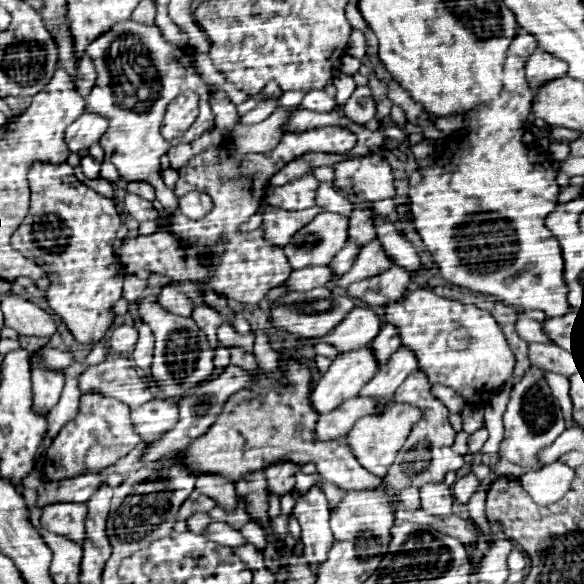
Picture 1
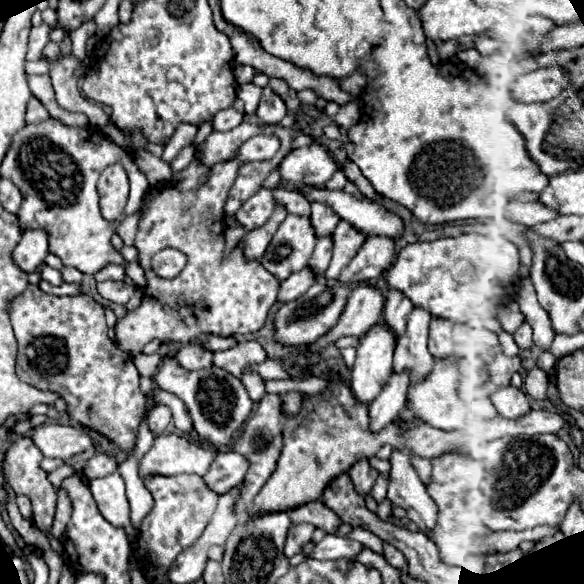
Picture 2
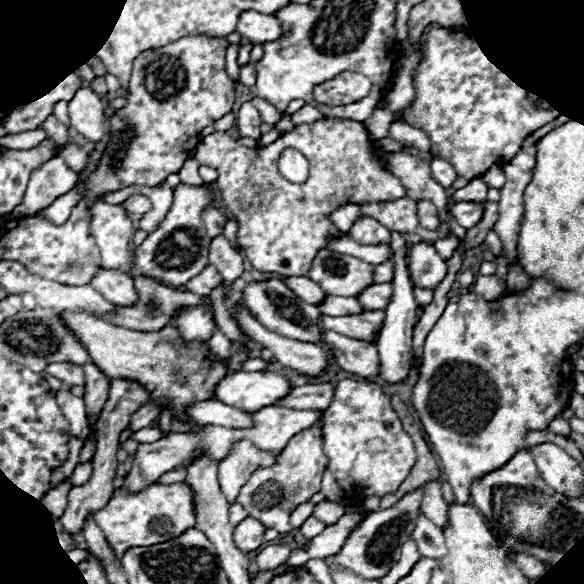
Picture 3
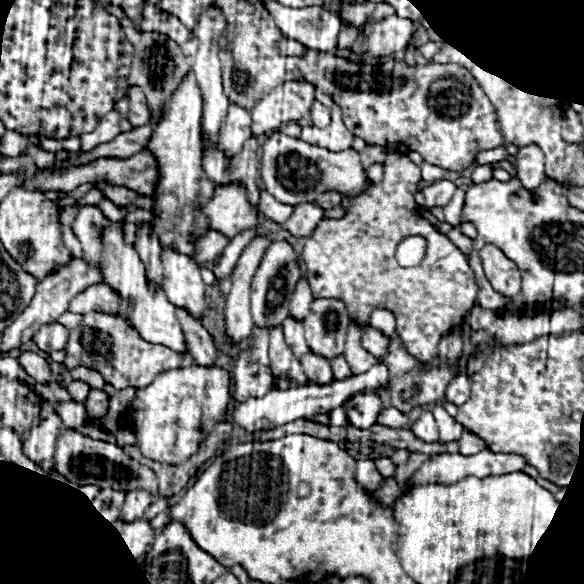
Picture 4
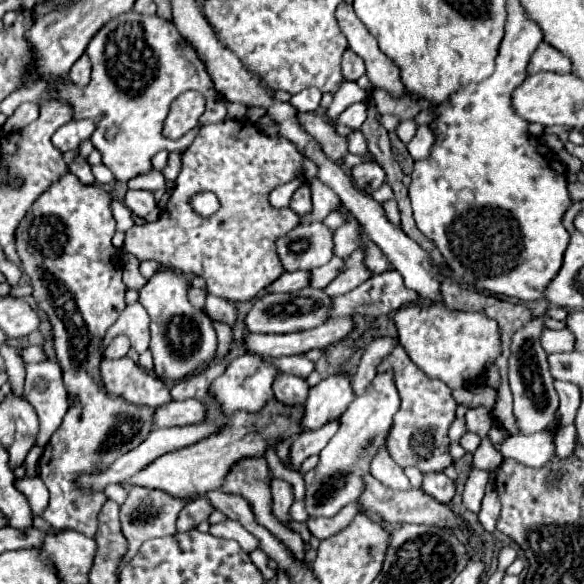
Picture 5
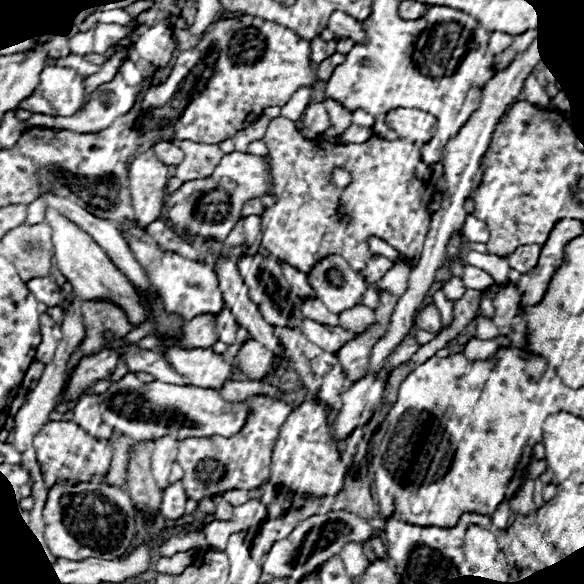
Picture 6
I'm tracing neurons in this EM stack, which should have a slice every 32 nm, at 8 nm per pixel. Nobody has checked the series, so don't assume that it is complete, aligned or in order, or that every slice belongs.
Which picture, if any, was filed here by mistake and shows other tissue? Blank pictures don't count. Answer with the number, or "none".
none

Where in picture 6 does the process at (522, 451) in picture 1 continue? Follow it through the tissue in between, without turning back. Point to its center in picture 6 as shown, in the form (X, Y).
(314, 541)

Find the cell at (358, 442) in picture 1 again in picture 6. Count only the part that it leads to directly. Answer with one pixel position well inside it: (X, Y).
(164, 451)

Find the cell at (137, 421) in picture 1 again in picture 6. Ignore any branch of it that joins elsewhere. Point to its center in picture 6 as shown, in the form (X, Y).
(190, 290)

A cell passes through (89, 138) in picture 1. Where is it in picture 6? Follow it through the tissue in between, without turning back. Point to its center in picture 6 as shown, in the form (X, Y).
(341, 26)

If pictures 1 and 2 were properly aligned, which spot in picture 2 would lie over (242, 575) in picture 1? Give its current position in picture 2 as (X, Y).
(369, 578)

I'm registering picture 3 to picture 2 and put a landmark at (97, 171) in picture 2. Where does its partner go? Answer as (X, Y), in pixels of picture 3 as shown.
(356, 67)

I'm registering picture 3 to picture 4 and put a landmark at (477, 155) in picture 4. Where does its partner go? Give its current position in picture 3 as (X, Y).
(228, 71)

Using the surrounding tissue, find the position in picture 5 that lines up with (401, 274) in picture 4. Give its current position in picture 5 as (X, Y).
(228, 202)

